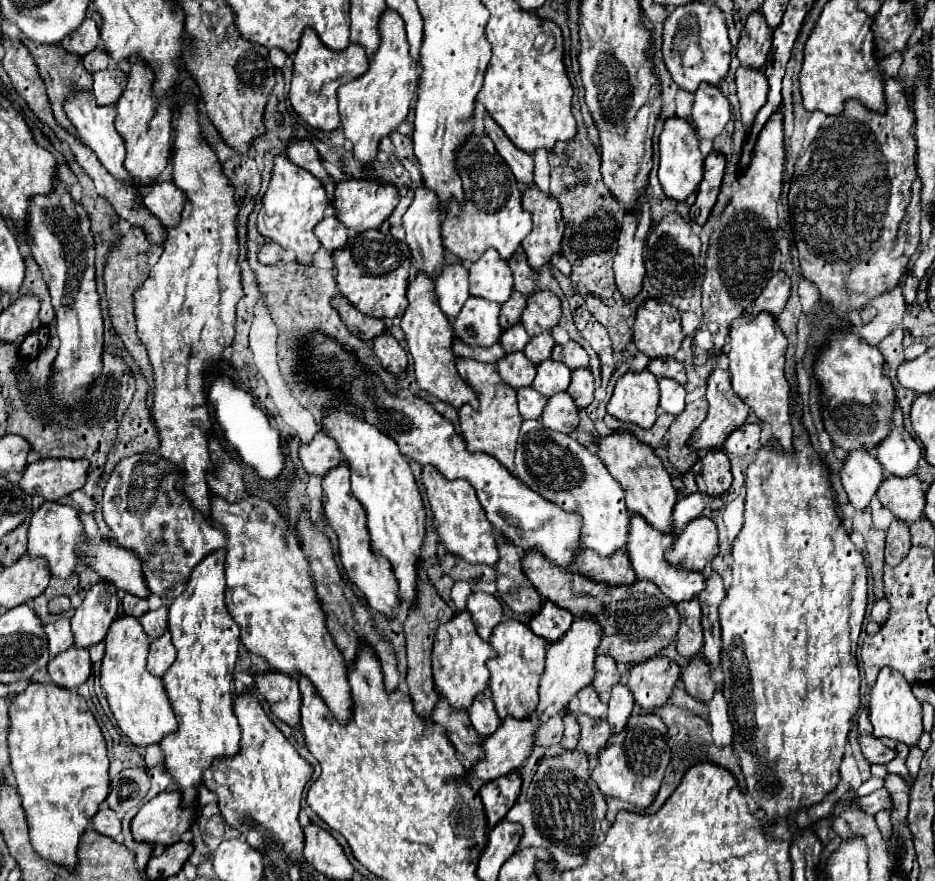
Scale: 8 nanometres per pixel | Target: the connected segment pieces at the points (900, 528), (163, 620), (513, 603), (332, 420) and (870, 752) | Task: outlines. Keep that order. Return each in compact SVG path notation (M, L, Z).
M893 519L891 527L887 529L887 545L885 545L885 563L899 565L903 557L907 557L911 549L909 541L909 527L901 519Z
M159 607L155 611L147 611L139 617L139 623L143 625L147 637L153 641L161 637L167 631L167 607Z
M503 537L497 541L499 561L495 569L497 591L501 599L519 615L535 615L535 611L541 611L543 599L521 569L521 551L517 547L511 547L511 543L507 543Z
M329 411L323 425L325 425L327 433L339 443L343 459L349 461L353 495L361 501L361 505L367 511L367 529L369 529L369 537L371 537L371 551L377 557L385 557L391 563L393 575L399 585L399 591L397 591L399 601L407 603L407 607L411 607L417 603L417 571L419 571L419 561L421 561L421 547L423 547L423 539L425 539L425 519L427 519L425 505L423 505L419 487L413 479L411 467L409 467L407 459L403 459L403 455L399 455L399 447L395 447L393 439L387 439L387 435L383 435L377 427L367 425L363 419L355 417L353 413Z
M869 733L859 735L859 747L861 747L861 753L865 755L865 759L869 763L887 765L895 757L895 751L893 749L887 749L877 737L873 737Z

